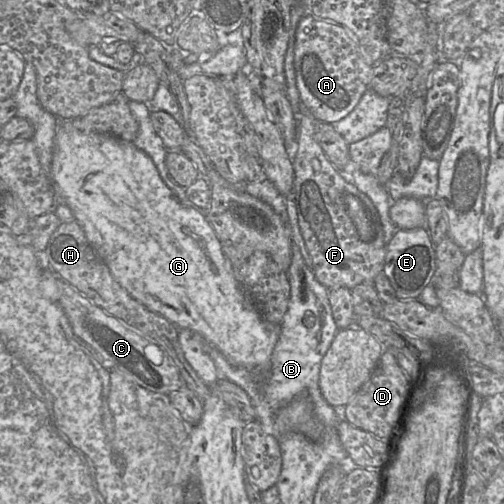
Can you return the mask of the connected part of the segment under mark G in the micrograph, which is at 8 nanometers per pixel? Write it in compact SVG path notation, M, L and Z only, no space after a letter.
M59 120L54 139L50 179L60 199L59 202L64 202L70 207L89 243L107 264L115 279L134 299L150 311L167 319L178 329L189 329L200 334L209 347L218 350L232 364L246 369L266 370L269 368L271 355L279 338L280 325L270 323L262 317L238 282L230 260L224 255L214 229L204 214L198 210L200 208L186 207L174 196L160 177L153 160L144 151L137 148L133 142L110 134L86 133L74 127L71 120Z

